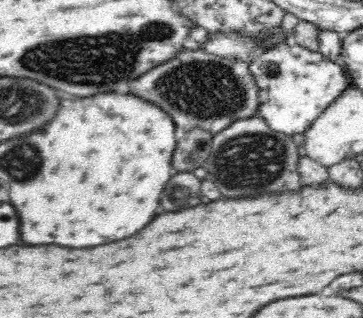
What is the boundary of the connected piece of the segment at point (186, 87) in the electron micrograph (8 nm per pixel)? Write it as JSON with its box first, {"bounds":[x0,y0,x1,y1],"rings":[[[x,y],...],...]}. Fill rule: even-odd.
{"bounds":[130,47,258,134],"rings":[[[187,47],[174,58],[151,68],[130,84],[134,96],[158,104],[170,114],[182,130],[200,127],[213,134],[230,126],[234,120],[257,116],[258,87],[250,74],[249,63],[210,55],[197,47]]]}

